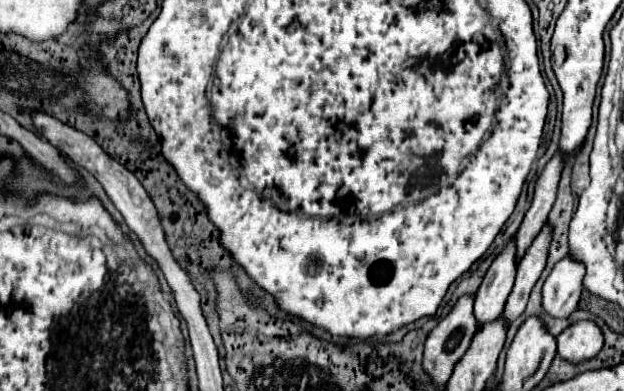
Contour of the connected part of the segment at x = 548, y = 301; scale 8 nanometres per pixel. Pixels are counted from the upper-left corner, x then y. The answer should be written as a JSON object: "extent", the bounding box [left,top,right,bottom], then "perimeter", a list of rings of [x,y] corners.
{"extent":[543,254,585,318],"perimeter":[[[571,254],[559,260],[543,286],[543,308],[551,316],[567,318],[579,302],[583,290],[585,266],[577,262]]]}

